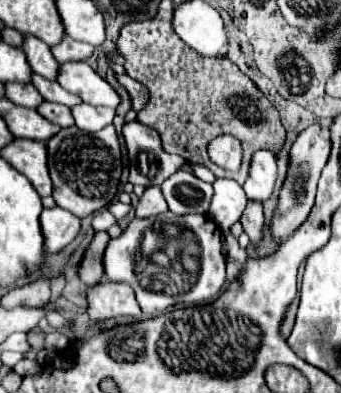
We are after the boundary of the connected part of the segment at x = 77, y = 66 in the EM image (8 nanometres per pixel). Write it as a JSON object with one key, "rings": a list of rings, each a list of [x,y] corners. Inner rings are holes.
{"rings":[[[69,61],[59,65],[57,81],[63,85],[63,89],[81,97],[83,103],[111,109],[119,105],[119,95],[113,91],[113,87],[101,79],[85,61]]]}

